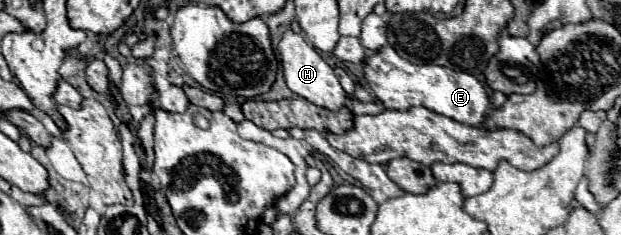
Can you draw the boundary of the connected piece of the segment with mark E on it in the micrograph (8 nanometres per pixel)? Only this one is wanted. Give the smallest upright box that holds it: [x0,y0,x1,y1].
[365,46,491,126]

